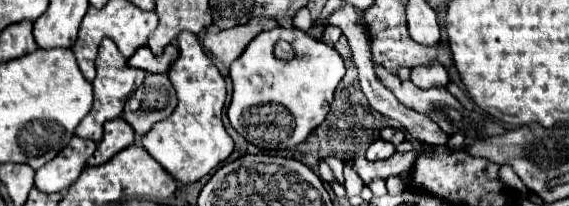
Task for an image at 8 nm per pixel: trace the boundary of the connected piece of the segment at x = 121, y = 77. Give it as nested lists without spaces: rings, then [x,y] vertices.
[[[105,37],[101,41],[99,55],[97,55],[95,65],[97,65],[97,77],[93,79],[93,95],[95,95],[93,97],[93,107],[83,117],[83,121],[79,123],[79,127],[75,129],[75,135],[99,143],[103,139],[103,123],[105,121],[111,121],[111,119],[115,119],[115,117],[119,117],[123,113],[123,107],[125,107],[127,97],[135,91],[135,87],[139,87],[139,83],[143,83],[145,71],[143,69],[129,67],[127,65],[127,59],[119,53],[117,45],[109,37]]]

